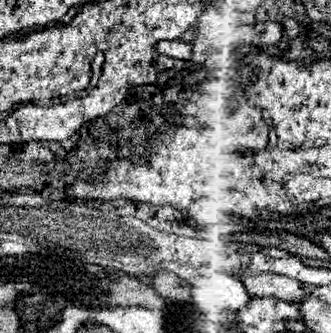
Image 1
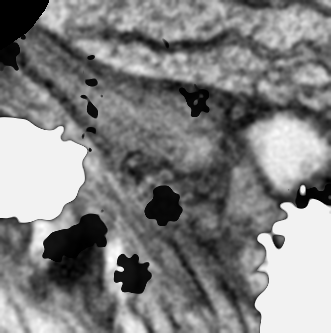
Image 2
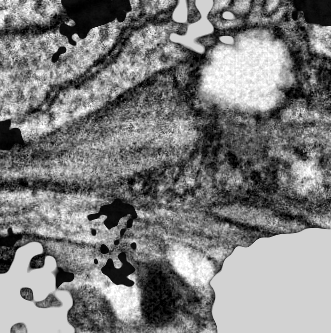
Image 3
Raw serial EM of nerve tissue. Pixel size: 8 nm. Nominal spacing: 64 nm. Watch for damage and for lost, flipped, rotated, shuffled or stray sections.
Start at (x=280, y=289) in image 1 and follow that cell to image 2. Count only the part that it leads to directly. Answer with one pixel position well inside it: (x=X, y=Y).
(x=147, y=304)

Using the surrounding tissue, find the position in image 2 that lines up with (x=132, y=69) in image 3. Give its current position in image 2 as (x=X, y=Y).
(x=205, y=71)

